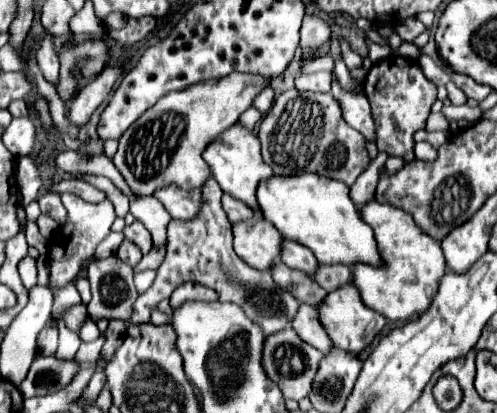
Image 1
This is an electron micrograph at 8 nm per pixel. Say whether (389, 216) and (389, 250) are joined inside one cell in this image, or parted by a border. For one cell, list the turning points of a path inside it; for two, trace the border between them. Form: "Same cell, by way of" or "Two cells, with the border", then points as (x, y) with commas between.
Same cell, by way of (388, 231)

